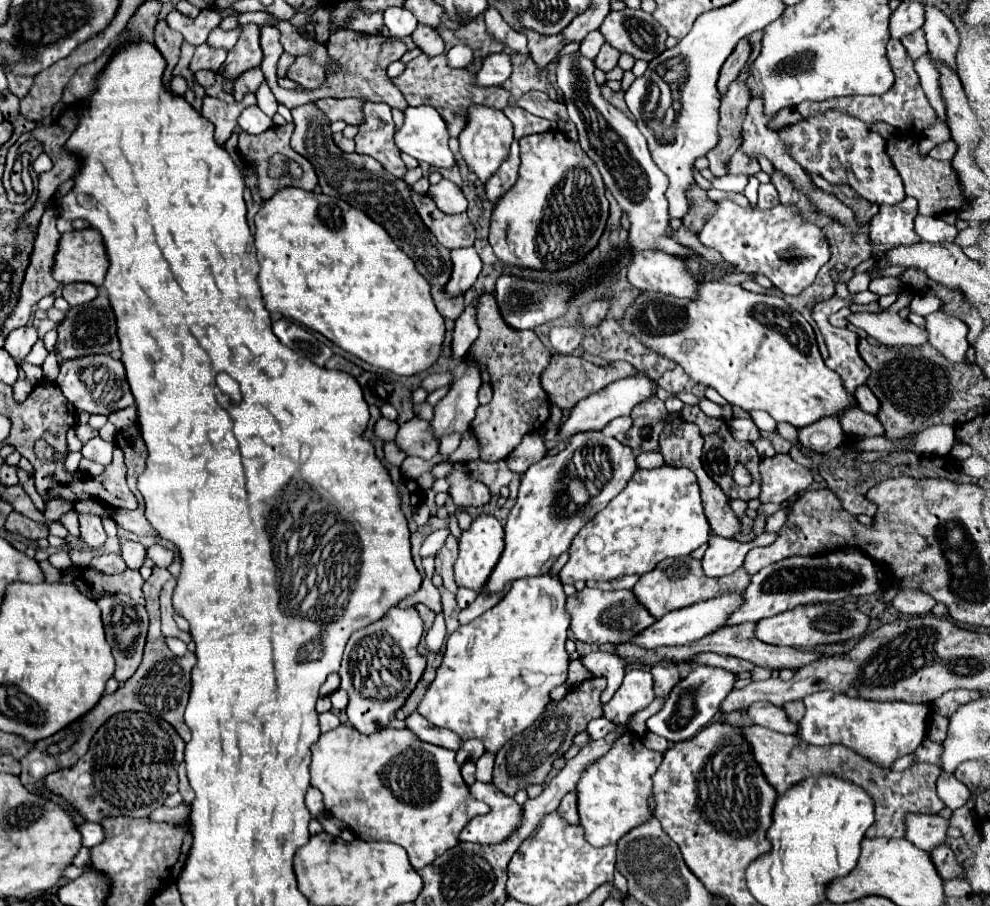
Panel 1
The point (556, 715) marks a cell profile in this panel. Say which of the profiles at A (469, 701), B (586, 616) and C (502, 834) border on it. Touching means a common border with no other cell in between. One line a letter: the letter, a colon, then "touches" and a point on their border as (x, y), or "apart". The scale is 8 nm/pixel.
A: touches (526, 728)
B: apart
C: touches (502, 791)

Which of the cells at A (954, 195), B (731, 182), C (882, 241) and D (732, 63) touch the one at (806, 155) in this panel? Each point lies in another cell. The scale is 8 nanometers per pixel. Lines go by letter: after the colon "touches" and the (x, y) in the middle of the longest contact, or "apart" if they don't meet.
A: touches (895, 168)
B: apart
C: touches (894, 204)
D: apart

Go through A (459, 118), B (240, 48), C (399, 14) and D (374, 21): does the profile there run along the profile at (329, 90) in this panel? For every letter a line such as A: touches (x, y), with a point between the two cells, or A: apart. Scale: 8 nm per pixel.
A: touches (401, 92)
B: touches (260, 46)
C: touches (395, 37)
D: touches (362, 31)

